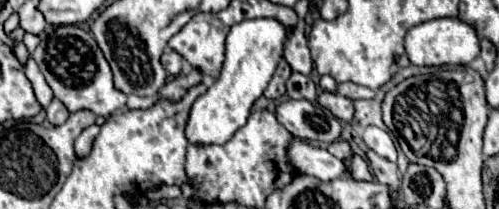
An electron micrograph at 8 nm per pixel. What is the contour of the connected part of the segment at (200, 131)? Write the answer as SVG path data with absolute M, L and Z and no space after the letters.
M251 19L231 27L225 43L225 63L215 85L207 89L191 107L185 137L191 145L225 145L239 127L245 125L251 105L259 99L271 81L283 55L287 29L273 19Z

